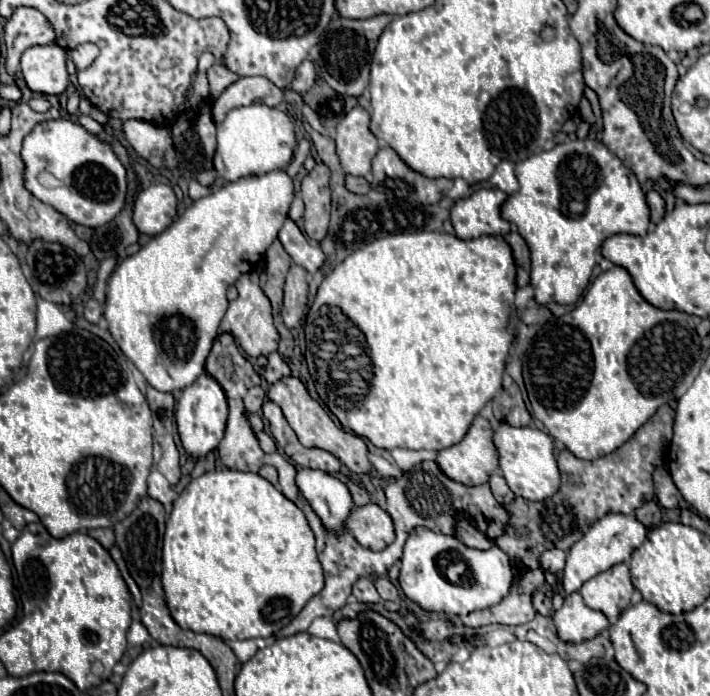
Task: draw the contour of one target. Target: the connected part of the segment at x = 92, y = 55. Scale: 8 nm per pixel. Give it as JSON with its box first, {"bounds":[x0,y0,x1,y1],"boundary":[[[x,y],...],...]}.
{"bounds":[71,43,99,65],"boundary":[[[83,43],[71,49],[71,59],[75,65],[91,65],[99,55],[99,47],[93,43]]]}

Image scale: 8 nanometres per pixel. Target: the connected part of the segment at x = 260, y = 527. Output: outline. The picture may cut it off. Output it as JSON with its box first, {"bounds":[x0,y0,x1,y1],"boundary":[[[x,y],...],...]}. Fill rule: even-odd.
{"bounds":[162,469,323,639],"boundary":[[[237,469],[205,473],[183,489],[167,519],[162,562],[165,601],[175,623],[221,639],[267,639],[289,625],[305,603],[323,589],[315,535],[301,509],[263,477]]]}

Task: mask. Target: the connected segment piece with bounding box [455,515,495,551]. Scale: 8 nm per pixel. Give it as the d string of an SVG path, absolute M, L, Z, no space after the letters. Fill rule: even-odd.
M457 515L457 525L455 525L455 537L467 545L467 547L473 547L473 549L479 549L479 551L485 551L485 549L491 549L495 545L493 539L489 539L483 531L479 531L465 515Z

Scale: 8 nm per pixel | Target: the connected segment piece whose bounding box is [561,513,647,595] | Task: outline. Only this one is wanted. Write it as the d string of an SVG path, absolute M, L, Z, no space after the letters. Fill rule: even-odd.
M609 513L603 519L599 519L567 553L567 563L561 577L561 589L565 595L571 595L573 591L579 591L585 581L591 577L611 569L617 563L627 563L631 559L631 553L645 541L647 529L635 519L621 513Z

